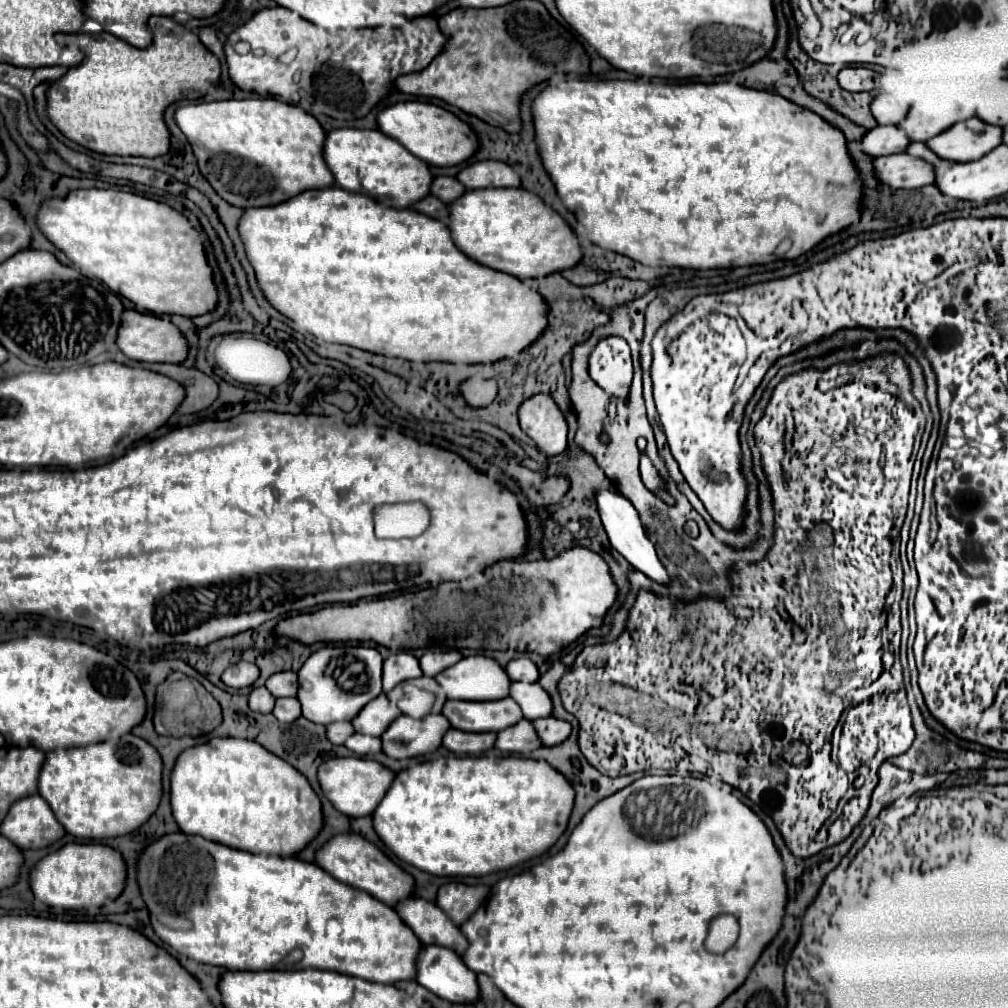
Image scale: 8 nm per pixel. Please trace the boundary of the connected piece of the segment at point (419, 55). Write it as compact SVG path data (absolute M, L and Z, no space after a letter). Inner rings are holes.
M264 8L258 10L250 20L246 20L240 28L236 28L230 36L228 42L248 42L252 50L262 50L264 54L236 54L230 46L224 48L226 54L226 64L228 64L228 74L230 80L246 92L254 92L258 96L278 96L284 102L292 102L292 104L300 104L300 102L308 102L310 108L314 112L326 114L330 118L336 120L356 120L368 114L370 108L374 108L378 104L378 100L390 92L392 82L402 74L410 74L410 72L418 72L422 68L426 68L430 64L430 60L442 50L446 38L438 32L436 26L436 18L434 16L422 16L422 18L414 18L408 20L406 26L402 26L400 30L392 30L388 34L380 34L380 30L376 28L364 28L364 30L356 30L354 38L330 38L326 34L320 34L320 28L316 28L314 24L302 20L296 12L290 12L286 8ZM290 48L298 48L298 56L294 58L294 62L290 64L282 64L280 56L284 52L288 52Z

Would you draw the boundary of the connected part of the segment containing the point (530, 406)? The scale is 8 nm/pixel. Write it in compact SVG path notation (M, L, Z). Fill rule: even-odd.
M550 394L532 396L522 404L520 426L524 434L532 438L542 456L554 458L566 452L568 426Z

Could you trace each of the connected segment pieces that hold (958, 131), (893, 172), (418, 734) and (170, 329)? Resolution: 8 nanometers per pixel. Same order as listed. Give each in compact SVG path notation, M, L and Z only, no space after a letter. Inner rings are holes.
M970 118L930 138L926 146L942 160L970 162L990 152L990 148L996 148L1000 144L1000 136L1002 128L984 124L978 118Z
M906 154L880 156L872 160L876 180L888 188L906 188L916 190L934 182L934 172L930 172L930 164Z
M402 714L382 734L382 750L396 760L430 754L440 746L448 728L450 724L442 714L428 714L418 720Z
M136 310L122 312L116 344L124 356L128 356L130 360L138 360L138 362L174 362L178 364L186 358L186 340L170 320L164 320L152 314L142 314Z

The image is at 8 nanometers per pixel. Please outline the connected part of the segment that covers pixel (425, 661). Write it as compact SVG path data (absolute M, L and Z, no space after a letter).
M428 650L420 658L420 668L426 676L436 676L458 660L462 660L462 654L458 650Z

